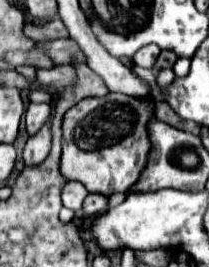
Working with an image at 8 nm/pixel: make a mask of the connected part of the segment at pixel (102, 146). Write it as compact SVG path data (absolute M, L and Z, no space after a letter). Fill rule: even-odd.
M107 93L103 97L89 97L77 103L73 109L65 113L63 123L63 155L61 155L61 173L65 179L73 179L85 185L89 193L113 195L113 193L129 193L131 185L137 183L141 171L145 169L149 157L149 133L147 123L153 117L153 103L139 101L135 97L123 93Z

